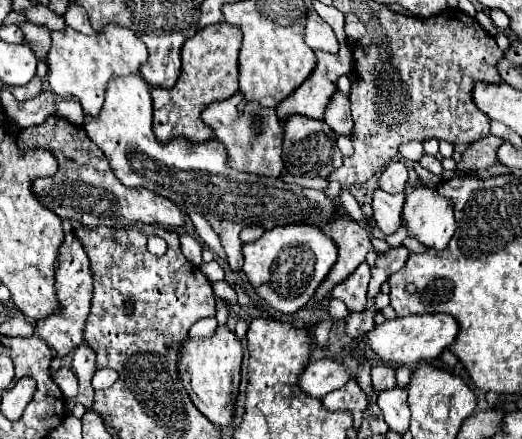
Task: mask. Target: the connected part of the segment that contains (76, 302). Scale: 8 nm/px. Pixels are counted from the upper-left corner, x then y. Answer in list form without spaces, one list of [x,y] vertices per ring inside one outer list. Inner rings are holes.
[[[69,219],[62,220],[65,241],[59,247],[57,253],[57,269],[55,269],[55,295],[59,301],[59,313],[49,315],[45,319],[37,321],[37,335],[57,351],[59,357],[65,357],[83,343],[83,327],[85,319],[89,315],[91,307],[91,295],[93,295],[93,279],[89,277],[89,259],[85,255],[85,249],[81,247],[79,239],[73,235],[73,225]]]

